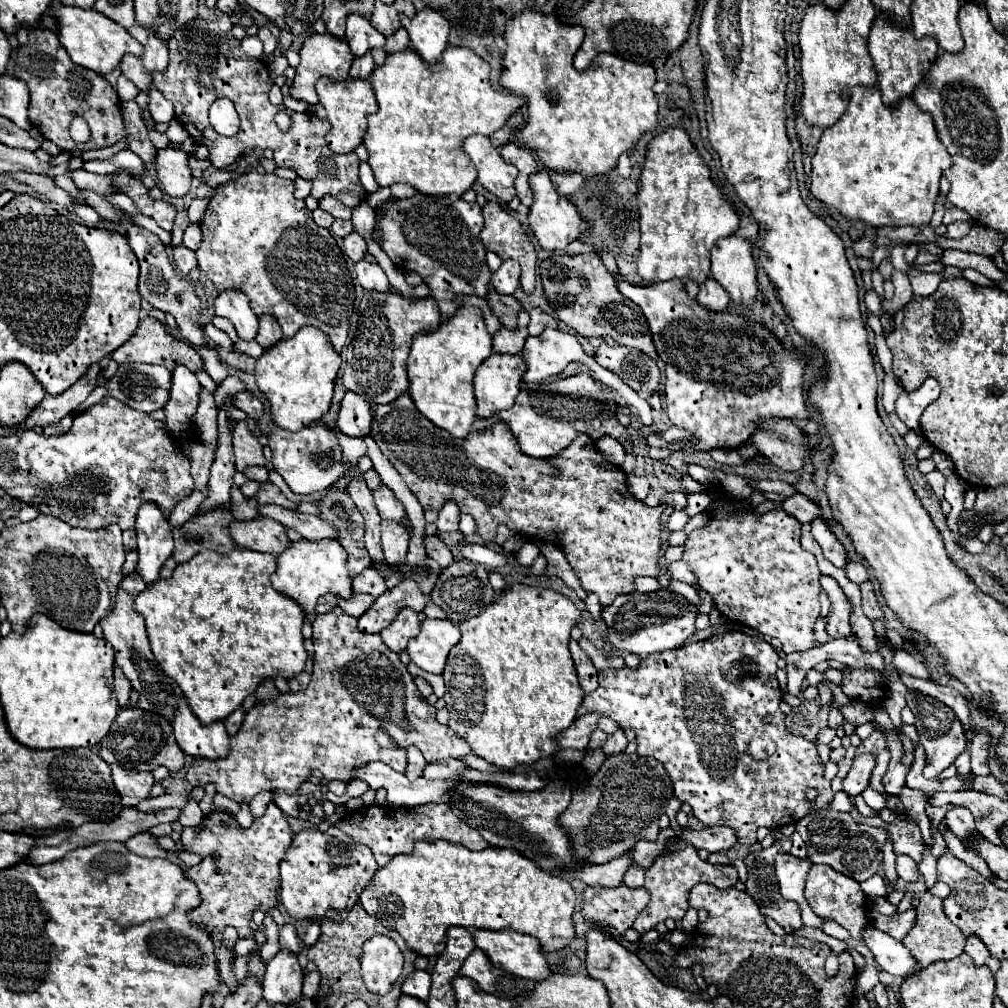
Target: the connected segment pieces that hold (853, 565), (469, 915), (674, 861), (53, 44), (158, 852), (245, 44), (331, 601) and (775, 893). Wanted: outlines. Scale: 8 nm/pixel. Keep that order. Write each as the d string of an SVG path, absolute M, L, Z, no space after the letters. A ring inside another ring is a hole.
M851 560L851 562L845 566L845 572L847 572L847 578L853 580L853 582L857 582L857 584L863 584L863 582L871 580L867 568L865 568L861 562L853 562L853 560Z
M447 840L415 842L411 854L399 854L387 868L375 872L371 886L361 892L361 906L387 930L397 930L419 956L441 954L451 926L513 928L537 938L543 954L559 952L575 940L571 884L535 868L531 860L507 848L471 852Z
M679 840L671 842L671 846L667 846L667 858L657 858L655 864L651 866L651 870L645 872L645 886L649 886L649 890L651 890L651 900L649 900L647 908L635 920L633 928L637 932L645 934L645 932L653 930L665 918L681 920L689 908L689 892L699 882L707 882L719 890L727 890L727 888L735 886L737 870L731 864L723 866L723 864L711 864L707 860L701 860L697 856L697 850L689 842L679 842Z
M35 28L29 32L29 44L21 46L17 52L15 62L15 76L25 80L31 90L31 104L29 104L29 118L31 124L51 142L65 150L95 150L113 146L115 142L125 138L125 126L121 118L119 98L105 78L99 74L91 74L81 66L75 66L59 42L55 30L49 28ZM73 116L81 116L87 120L91 136L85 144L75 144L69 136L69 124Z
M137 834L135 838L129 838L125 846L135 852L137 856L145 858L167 858L167 850L163 850L157 840L151 834Z
M257 36L243 38L243 40L241 40L241 48L243 48L243 52L245 52L247 56L251 56L251 58L261 58L261 54L263 54L263 44L261 44L261 40L259 40Z
M327 594L327 596L323 596L323 598L319 598L319 602L317 602L315 606L315 614L324 614L327 613L333 608L337 606L337 598L333 596L333 594Z
M773 844L769 848L751 852L745 858L749 878L745 882L747 892L753 896L757 906L761 908L761 914L771 916L787 934L803 928L801 922L801 908L795 902L783 900L779 894L779 888L775 886L775 868L771 866L771 860L775 860L779 852L779 846Z

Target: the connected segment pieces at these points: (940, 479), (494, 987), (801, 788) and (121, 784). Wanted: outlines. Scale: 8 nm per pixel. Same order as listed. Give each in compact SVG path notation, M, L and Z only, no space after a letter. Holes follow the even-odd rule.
M935 470L935 472L929 472L929 474L927 474L927 482L931 484L931 488L933 488L933 492L937 494L937 498L939 498L939 500L943 500L943 486L945 486L945 476L943 476L939 470Z
M475 948L469 958L461 966L461 976L467 976L479 984L479 988L487 994L495 994L497 998L507 998L507 1000L527 1000L535 986L539 984L537 980L521 980L515 976L509 976L507 972L491 966L489 958Z
M729 630L725 634L713 634L711 638L707 640L701 640L701 642L693 642L693 644L685 644L681 648L675 648L675 650L665 650L665 652L657 652L657 654L651 654L647 656L645 660L641 660L639 664L639 670L629 670L627 666L623 670L615 670L615 668L605 668L599 672L599 688L591 694L585 696L577 716L581 714L589 714L589 712L599 712L601 716L607 716L611 720L615 720L623 730L631 728L635 730L635 736L639 740L639 746L637 746L637 754L639 756L651 756L659 762L663 762L669 778L673 780L673 786L675 786L675 796L681 800L681 802L687 802L691 808L693 808L693 816L697 816L705 826L727 826L731 830L735 830L737 834L737 842L739 844L755 844L757 842L757 828L765 826L765 828L781 828L785 824L795 824L797 820L805 818L807 814L813 814L813 810L819 810L819 808L827 808L831 802L833 802L833 790L831 790L831 784L823 778L823 762L817 754L817 748L813 742L801 738L801 736L793 736L787 732L785 728L785 714L779 710L779 702L783 698L783 692L777 684L777 660L779 660L779 654L775 652L775 648L759 638L753 638L753 636L747 636L743 632L737 632L737 630ZM771 714L773 720L767 724L765 722L765 716ZM809 788L817 788L821 792L821 796L809 804L805 792Z
M111 766L113 770L113 782L119 790L125 806L137 806L141 800L151 796L151 786L155 784L153 774L147 772L135 772L135 770L123 770L121 766Z

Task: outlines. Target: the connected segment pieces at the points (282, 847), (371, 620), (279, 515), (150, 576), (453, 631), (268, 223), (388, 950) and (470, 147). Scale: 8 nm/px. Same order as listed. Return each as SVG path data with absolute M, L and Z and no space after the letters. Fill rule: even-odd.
M275 802L267 806L267 812L261 818L255 818L249 830L243 830L233 814L217 810L205 816L199 826L185 828L181 834L183 848L203 856L201 864L185 870L201 892L201 906L191 912L191 920L203 924L211 936L223 932L227 924L235 926L243 938L253 936L253 930L249 928L251 912L261 904L267 908L277 906L279 864L291 844L291 836L285 814ZM213 852L219 854L217 860L213 858Z
M401 582L397 588L381 594L371 610L367 610L359 618L359 630L365 634L379 634L387 628L403 608L413 608L415 612L423 612L427 606L427 598L419 594L419 586L415 582Z
M259 506L259 512L261 512L261 516L267 516L267 518L281 522L285 528L297 530L305 540L317 542L323 538L337 538L337 528L331 526L329 522L321 520L319 516L283 510L279 506Z
M143 504L137 514L137 542L139 542L139 562L137 574L143 578L145 586L153 586L159 580L159 570L163 562L173 552L173 536L169 522L155 504Z
M423 620L419 636L409 642L407 652L421 670L431 674L443 674L443 666L449 650L459 642L461 632L449 620Z
M249 172L237 182L217 186L217 194L211 198L203 220L199 222L203 232L203 242L195 252L199 268L219 292L235 288L247 294L257 318L271 314L281 324L287 338L293 338L303 326L313 326L329 338L335 352L341 352L355 306L353 280L335 238L327 228L321 228L319 232L319 226L311 218L311 210L303 200L295 200L293 188L295 184L291 180L259 172Z
M373 936L363 946L361 972L375 994L387 994L403 970L403 954L387 936Z
M469 136L465 140L465 152L479 172L477 180L501 202L511 202L511 198L515 196L515 166L503 162L499 150L489 142L487 136Z

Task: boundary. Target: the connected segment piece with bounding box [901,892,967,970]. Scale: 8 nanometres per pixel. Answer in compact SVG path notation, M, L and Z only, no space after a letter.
M925 892L925 896L919 900L917 910L917 920L915 926L909 930L909 934L901 940L905 944L905 948L911 952L911 956L917 960L917 968L923 970L929 964L937 962L937 960L951 960L957 958L959 954L963 954L965 948L965 938L961 934L961 930L949 922L949 918L943 912L943 900Z

